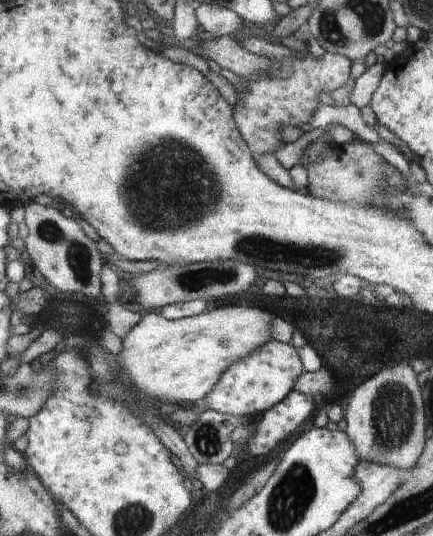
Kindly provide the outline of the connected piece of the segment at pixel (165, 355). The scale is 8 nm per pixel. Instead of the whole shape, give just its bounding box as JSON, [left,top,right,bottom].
[116,304,276,405]

